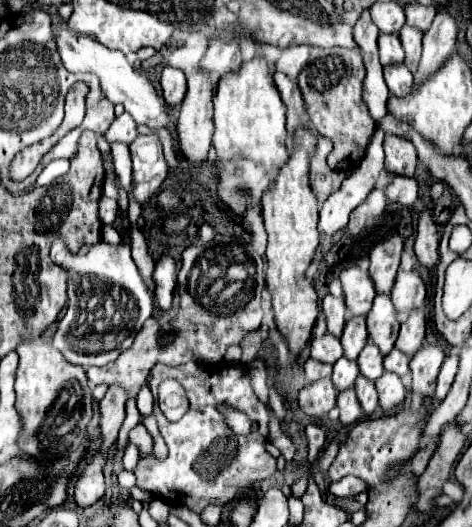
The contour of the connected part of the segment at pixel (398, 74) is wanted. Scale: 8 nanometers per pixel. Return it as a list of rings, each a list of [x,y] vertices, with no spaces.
[[[392,64],[390,68],[384,68],[384,80],[390,88],[392,96],[406,96],[412,88],[412,72],[404,64]]]

